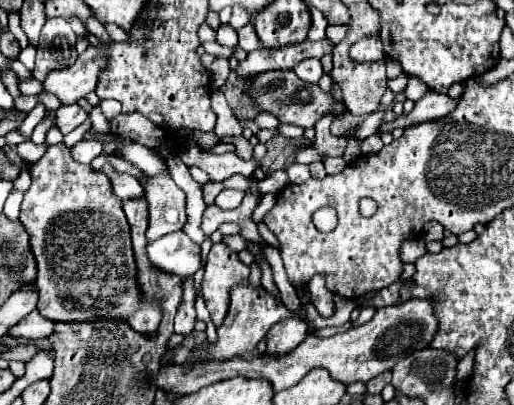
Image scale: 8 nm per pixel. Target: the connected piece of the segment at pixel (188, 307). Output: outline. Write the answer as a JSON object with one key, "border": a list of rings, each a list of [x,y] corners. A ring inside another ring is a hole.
{"border":[[[192,279],[184,281],[184,301],[178,309],[176,315],[176,323],[174,323],[174,331],[180,335],[190,335],[194,331],[194,323],[196,323],[196,311],[194,311],[194,283]]]}

